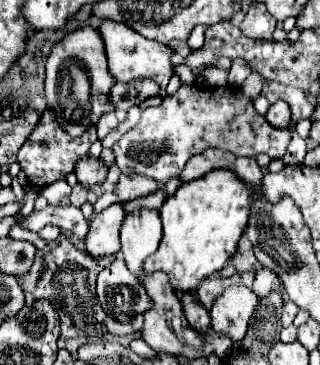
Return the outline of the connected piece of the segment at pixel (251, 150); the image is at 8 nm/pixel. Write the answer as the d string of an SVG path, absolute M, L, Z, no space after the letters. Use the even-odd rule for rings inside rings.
M182 85L178 89L178 93L174 95L166 95L162 99L160 105L156 107L146 107L142 111L142 119L140 123L130 129L128 133L124 133L120 137L118 143L114 143L112 151L116 157L116 165L120 167L120 171L124 175L144 175L144 177L152 177L154 181L170 181L172 177L180 175L186 161L210 147L216 149L224 149L224 151L232 151L234 155L246 155L246 157L256 157L258 153L266 153L272 159L282 159L282 155L286 153L286 147L290 143L290 131L284 129L276 129L272 127L264 115L256 113L252 99L244 97L244 93L238 87L196 87L196 85Z

